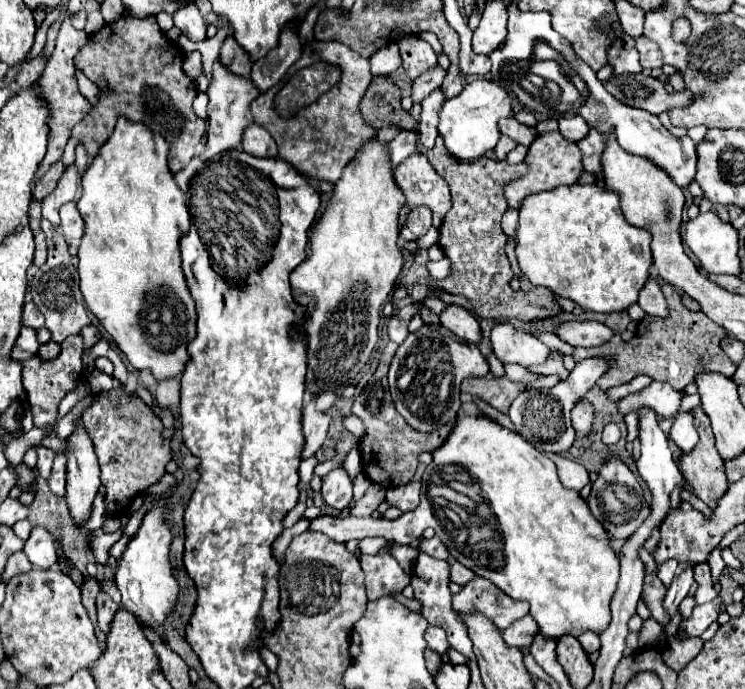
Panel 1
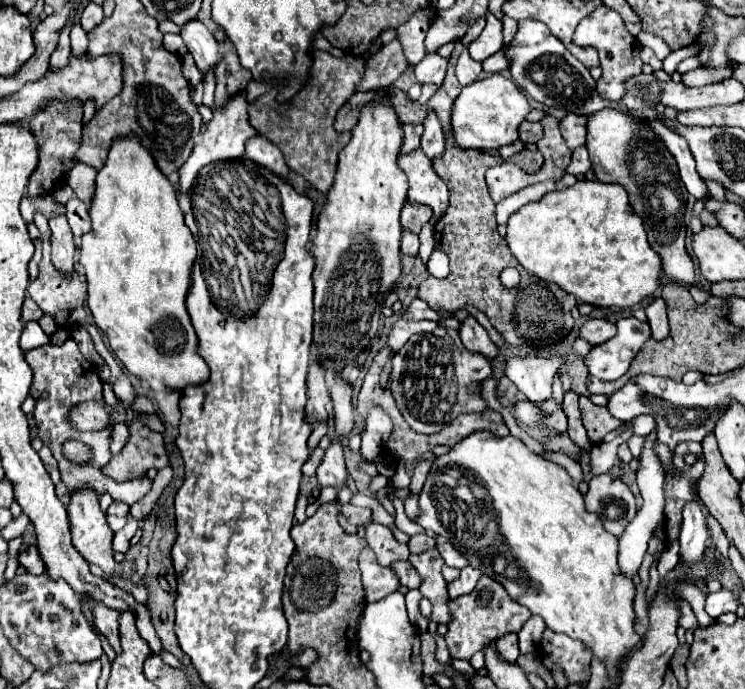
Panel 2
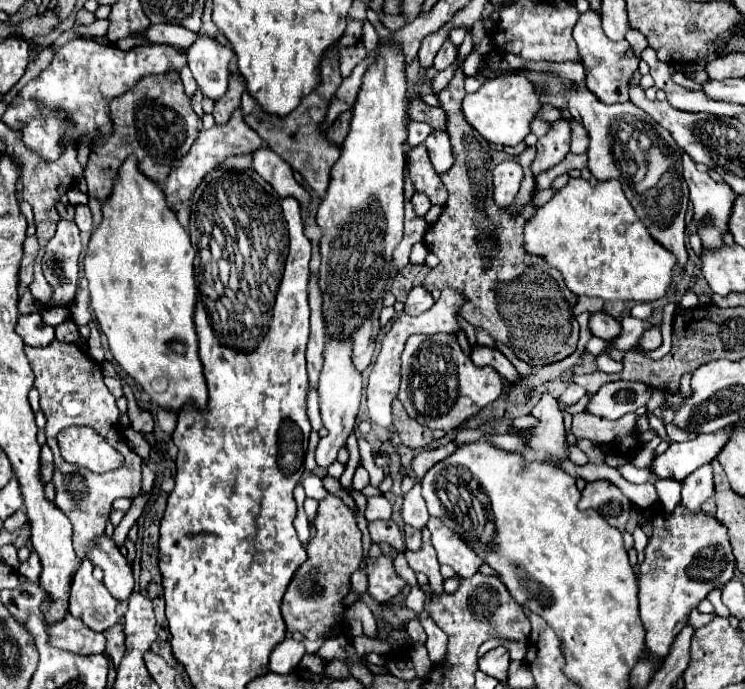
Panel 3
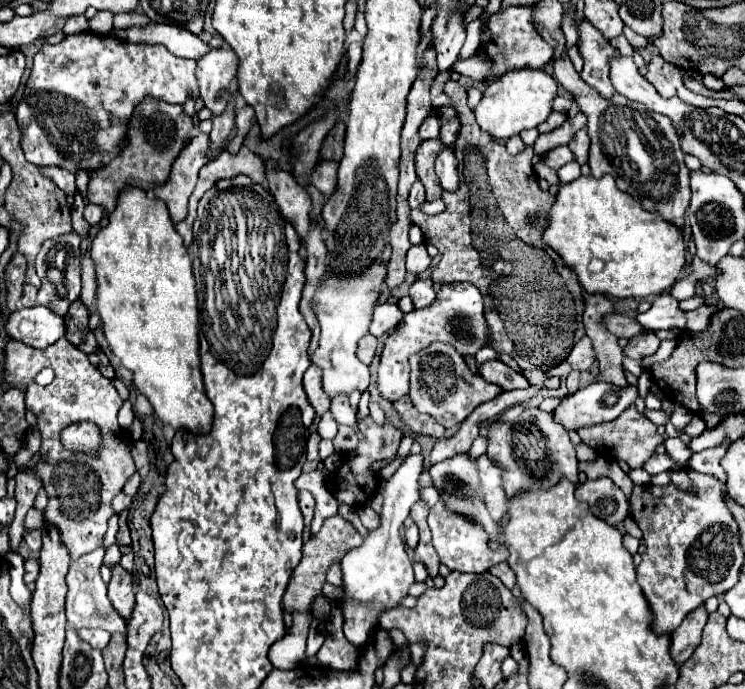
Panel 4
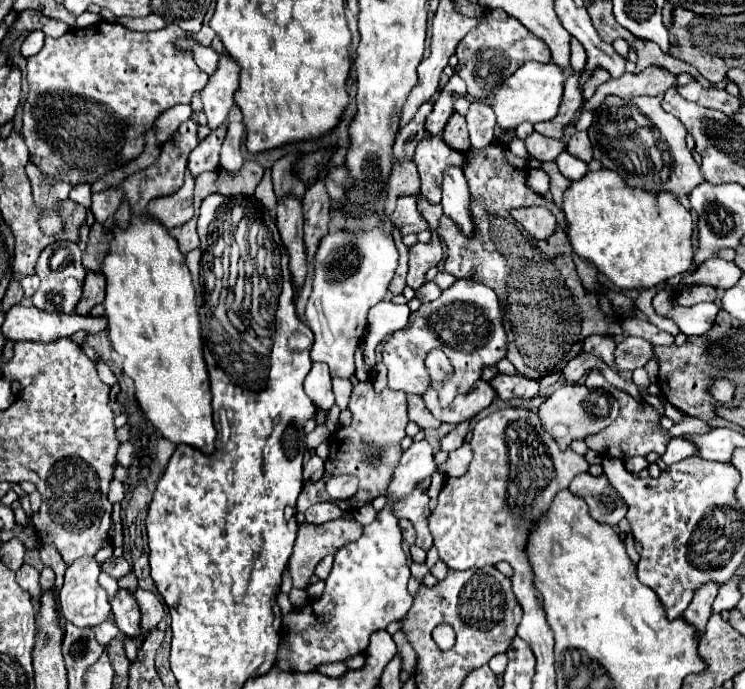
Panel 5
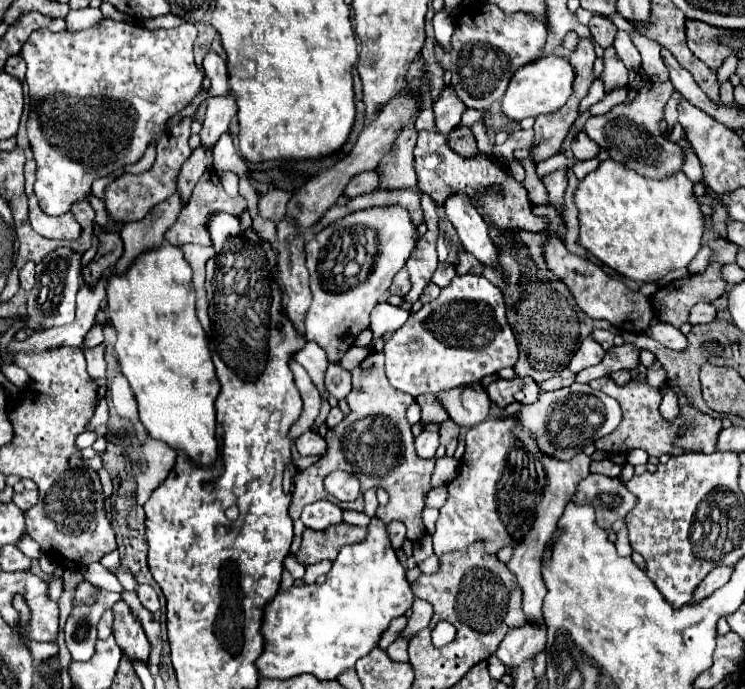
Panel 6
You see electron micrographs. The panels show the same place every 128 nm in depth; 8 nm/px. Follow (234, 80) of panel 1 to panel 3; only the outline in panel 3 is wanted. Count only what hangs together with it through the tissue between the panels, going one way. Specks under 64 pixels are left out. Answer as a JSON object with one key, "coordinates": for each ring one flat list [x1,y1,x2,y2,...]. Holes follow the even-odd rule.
{"coordinates":[[242,110,232,112,228,124,214,124,210,130,202,130,198,134,198,140,192,144,190,152,180,160,180,164,176,168,172,168,168,182,164,184,164,194,166,200,170,204,172,210,178,210,182,206,190,204,192,192,196,190,196,186,200,184,200,180,214,170,216,166,220,166,220,160,226,160,228,156,240,156,240,154,250,154,254,150,258,150,262,146,260,136,244,122,244,114]]}

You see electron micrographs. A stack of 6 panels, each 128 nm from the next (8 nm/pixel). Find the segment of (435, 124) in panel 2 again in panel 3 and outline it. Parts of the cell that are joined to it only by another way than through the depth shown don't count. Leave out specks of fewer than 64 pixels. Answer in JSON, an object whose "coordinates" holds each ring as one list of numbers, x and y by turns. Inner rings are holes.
{"coordinates":[[432,130,432,136,424,142,430,154,430,162,438,174,446,172,452,166,452,148,448,134,444,130]]}

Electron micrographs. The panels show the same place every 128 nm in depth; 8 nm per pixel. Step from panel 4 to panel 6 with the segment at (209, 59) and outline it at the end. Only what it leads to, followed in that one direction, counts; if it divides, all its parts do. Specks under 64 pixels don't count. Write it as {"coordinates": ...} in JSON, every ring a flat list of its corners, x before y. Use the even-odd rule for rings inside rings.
{"coordinates":[[228,92,226,96,208,96,208,110,204,118,204,128,200,132,202,146,214,146,228,130,232,116,236,114,236,96]]}

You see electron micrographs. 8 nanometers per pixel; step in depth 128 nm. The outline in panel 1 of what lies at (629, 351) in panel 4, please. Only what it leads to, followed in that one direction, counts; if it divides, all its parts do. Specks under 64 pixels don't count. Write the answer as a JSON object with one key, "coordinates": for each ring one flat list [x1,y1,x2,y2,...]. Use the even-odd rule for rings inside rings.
{"coordinates":[[650,276,650,280,644,284,644,288,640,290,640,298,638,304,642,306,642,310,650,316,666,316,668,314,668,306,666,306,666,298,658,286,658,282]]}

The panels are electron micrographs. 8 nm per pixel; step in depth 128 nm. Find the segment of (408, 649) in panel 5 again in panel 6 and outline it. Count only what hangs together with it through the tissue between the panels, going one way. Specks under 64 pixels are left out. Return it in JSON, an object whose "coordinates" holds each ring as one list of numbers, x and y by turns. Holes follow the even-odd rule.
{"coordinates":[[416,600,414,606,412,606,412,616,408,618,408,624,404,628,404,632,400,632,400,636,406,636,406,638,412,638,414,634,418,634,424,626,428,626,432,618,432,606,424,600]]}

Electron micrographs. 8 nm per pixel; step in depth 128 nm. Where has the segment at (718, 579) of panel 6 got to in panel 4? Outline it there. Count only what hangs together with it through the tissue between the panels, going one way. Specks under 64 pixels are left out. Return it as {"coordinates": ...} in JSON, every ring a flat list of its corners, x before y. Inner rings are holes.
{"coordinates":[[700,606,684,618,684,624,680,624,676,632,672,632,670,654,676,666,682,666,692,656,694,648,700,644,700,636,702,636,702,628,706,620,708,620,708,612,704,610,704,606]]}

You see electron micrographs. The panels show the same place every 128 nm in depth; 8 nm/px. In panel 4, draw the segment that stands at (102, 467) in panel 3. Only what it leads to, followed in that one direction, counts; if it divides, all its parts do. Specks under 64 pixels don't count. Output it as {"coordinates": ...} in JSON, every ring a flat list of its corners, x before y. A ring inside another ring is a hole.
{"coordinates":[[92,422,70,424,62,430,60,438,70,452,88,452,88,456,96,456,96,448,100,448,100,428]]}

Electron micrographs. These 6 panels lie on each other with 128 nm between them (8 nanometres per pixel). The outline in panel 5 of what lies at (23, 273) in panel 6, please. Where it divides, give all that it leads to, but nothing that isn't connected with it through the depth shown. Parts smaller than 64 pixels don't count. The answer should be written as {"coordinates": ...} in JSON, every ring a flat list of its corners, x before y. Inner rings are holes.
{"coordinates":[[36,274,34,276,26,276,26,278,20,280,20,284,24,288,24,298,30,300,36,294,36,288,38,288,38,276]]}

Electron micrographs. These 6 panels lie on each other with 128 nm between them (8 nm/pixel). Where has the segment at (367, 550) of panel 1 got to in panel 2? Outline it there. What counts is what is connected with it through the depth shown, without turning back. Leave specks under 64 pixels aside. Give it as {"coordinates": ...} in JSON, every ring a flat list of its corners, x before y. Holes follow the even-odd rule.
{"coordinates":[[368,524,366,528,366,542,374,550,378,562,382,566,390,566,396,560,408,560,410,552,406,544,400,544,392,530,382,524]]}

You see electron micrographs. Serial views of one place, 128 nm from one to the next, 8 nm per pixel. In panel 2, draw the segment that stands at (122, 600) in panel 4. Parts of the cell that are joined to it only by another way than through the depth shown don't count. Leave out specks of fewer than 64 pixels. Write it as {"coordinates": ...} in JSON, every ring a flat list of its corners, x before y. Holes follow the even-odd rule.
{"coordinates":[[78,488,76,492,72,492,72,496,68,496,66,510,68,510,68,520,70,520,72,546,84,556,86,562,98,564,104,570,104,578,114,574,114,566,116,566,116,562,112,558,114,556,114,552,112,552,114,532,110,530,110,526,106,522,106,514,100,510,96,492,92,492,92,488]]}

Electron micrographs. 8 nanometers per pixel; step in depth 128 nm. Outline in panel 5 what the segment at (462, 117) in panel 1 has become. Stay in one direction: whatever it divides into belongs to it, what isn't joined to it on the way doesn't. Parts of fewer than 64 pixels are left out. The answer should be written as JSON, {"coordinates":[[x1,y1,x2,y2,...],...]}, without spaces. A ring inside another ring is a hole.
{"coordinates":[[528,62,520,66,508,80,504,80,504,84,494,94,492,110,496,114,496,124,500,126,500,130,510,132,522,122,538,124,538,122,552,120,560,106,562,88,564,88,564,74,554,62,548,64]]}

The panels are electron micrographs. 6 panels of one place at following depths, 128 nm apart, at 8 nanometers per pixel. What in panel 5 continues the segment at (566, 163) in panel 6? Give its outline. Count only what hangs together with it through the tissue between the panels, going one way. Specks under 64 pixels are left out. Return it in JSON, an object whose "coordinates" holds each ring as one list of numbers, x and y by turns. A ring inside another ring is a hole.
{"coordinates":[[535,168,528,171,528,185,534,192,544,195,549,191,550,178,542,169]]}

